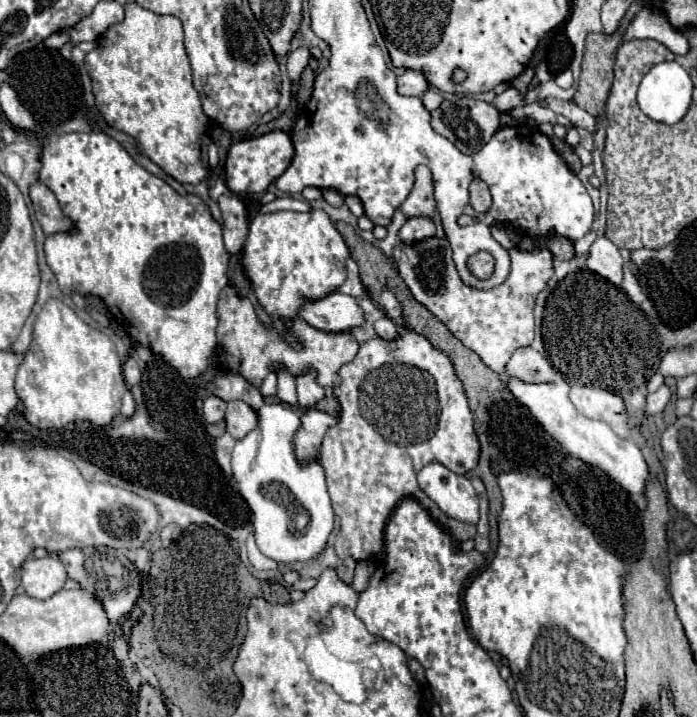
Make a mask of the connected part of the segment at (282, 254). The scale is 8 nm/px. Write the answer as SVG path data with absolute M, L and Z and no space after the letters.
M323 209L307 213L275 211L253 215L245 241L243 263L263 309L273 315L275 327L283 327L285 317L295 317L303 301L321 299L345 281L345 259L349 249Z

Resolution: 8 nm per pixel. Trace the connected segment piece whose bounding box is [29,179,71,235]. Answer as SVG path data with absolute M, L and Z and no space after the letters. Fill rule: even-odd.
M37 179L29 187L29 197L33 201L35 217L37 217L39 225L43 227L45 235L71 229L71 221L61 213L61 207L59 207L53 191L47 185L43 185L43 181Z

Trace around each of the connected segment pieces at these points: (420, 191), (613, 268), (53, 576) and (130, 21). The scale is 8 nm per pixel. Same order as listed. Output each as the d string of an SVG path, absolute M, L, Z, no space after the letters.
M425 165L415 169L415 183L409 197L403 201L401 211L405 217L415 215L433 215L435 213L435 195L433 195L433 181L431 171Z
M597 237L593 241L587 257L587 267L599 273L601 277L605 277L607 281L611 281L613 285L619 285L623 279L623 271L621 271L623 257L607 237Z
M57 557L27 559L21 567L21 585L29 597L49 599L63 589L67 571Z
M127 3L125 19L117 25L111 25L97 39L97 47L85 57L85 67L93 81L97 109L109 127L135 137L149 159L179 183L197 185L207 177L207 155L203 155L205 145L201 141L199 127L199 115L201 119L207 119L207 115L199 105L199 93L193 89L191 65L183 47L183 27L177 17L155 15L137 3Z

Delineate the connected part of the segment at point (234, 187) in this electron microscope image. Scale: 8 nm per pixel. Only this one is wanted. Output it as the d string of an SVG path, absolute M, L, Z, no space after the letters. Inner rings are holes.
M269 131L259 137L237 141L229 147L225 161L227 187L235 193L263 193L287 169L287 165L291 165L293 155L295 147L291 145L291 135L285 131Z

